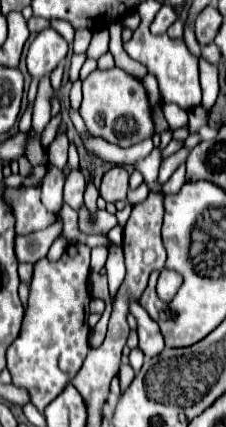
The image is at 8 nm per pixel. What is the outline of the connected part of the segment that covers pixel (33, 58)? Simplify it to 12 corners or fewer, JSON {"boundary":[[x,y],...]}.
{"boundary":[[54,29],[40,31],[28,49],[28,73],[50,75],[68,53]]}

